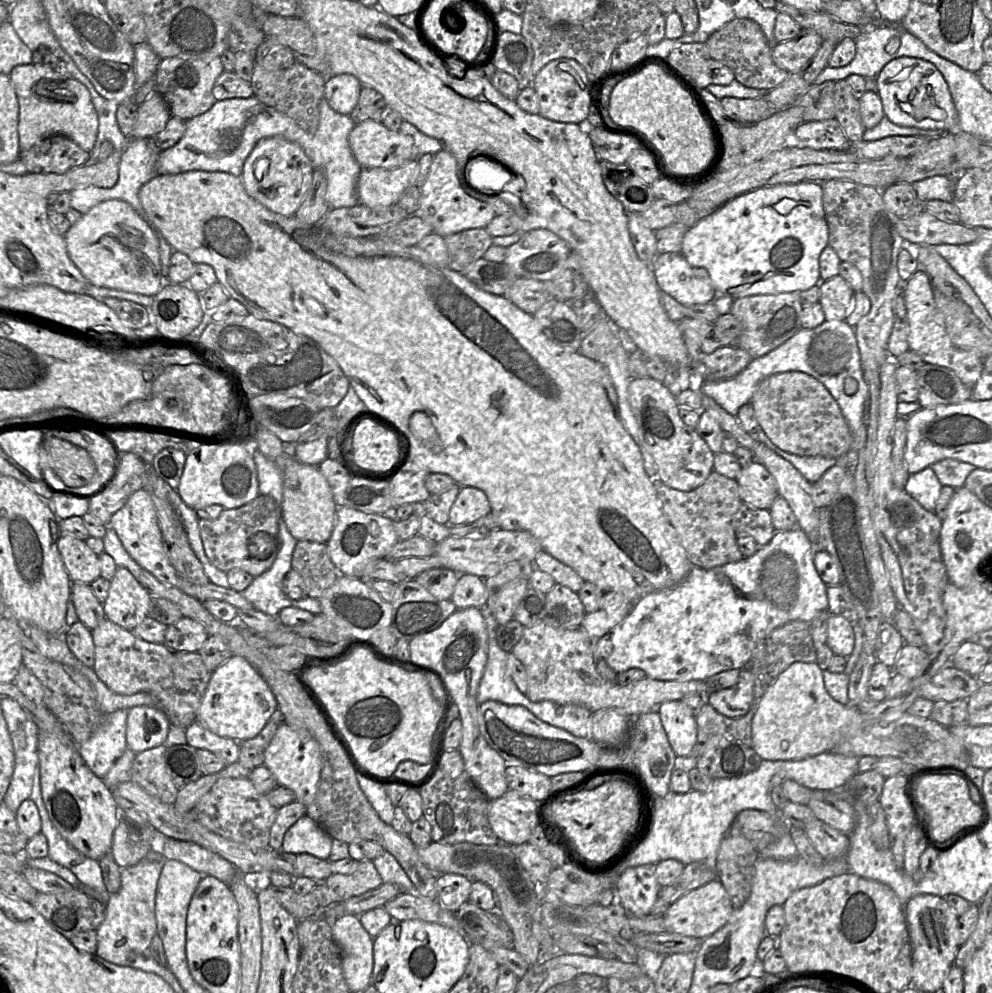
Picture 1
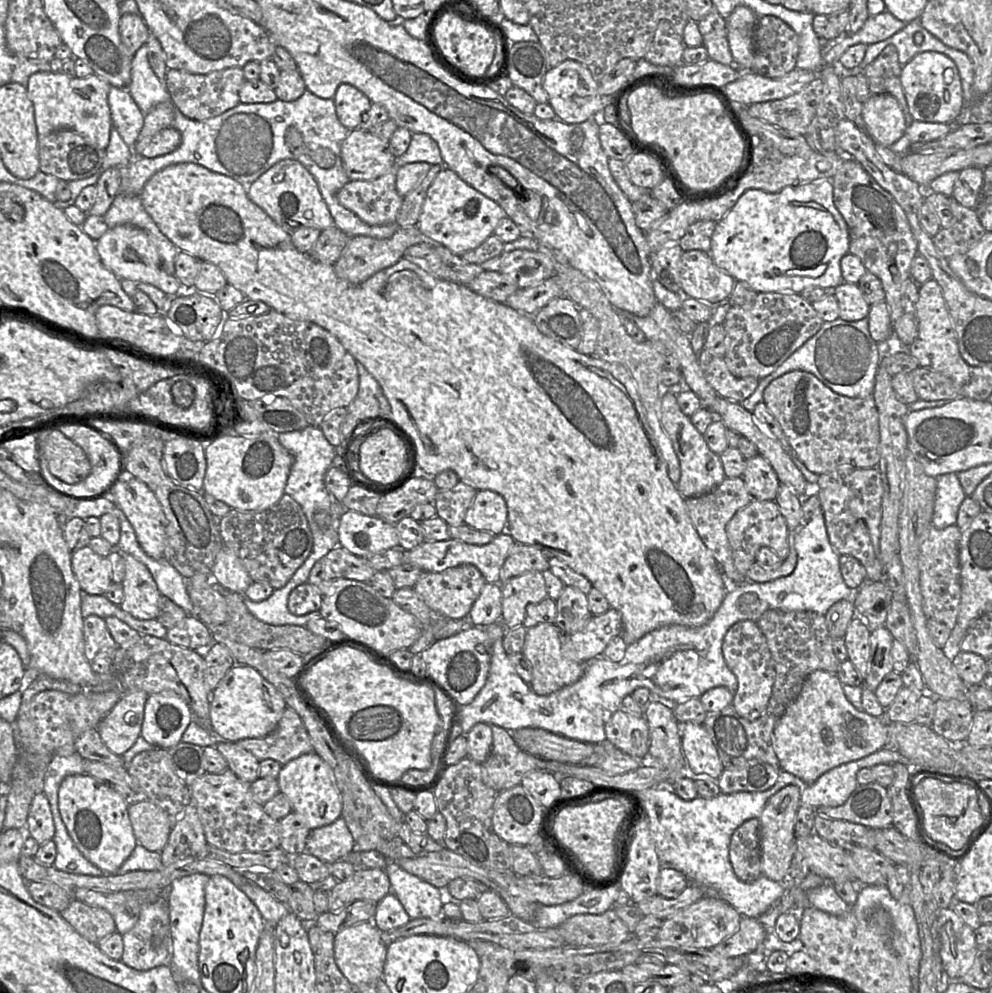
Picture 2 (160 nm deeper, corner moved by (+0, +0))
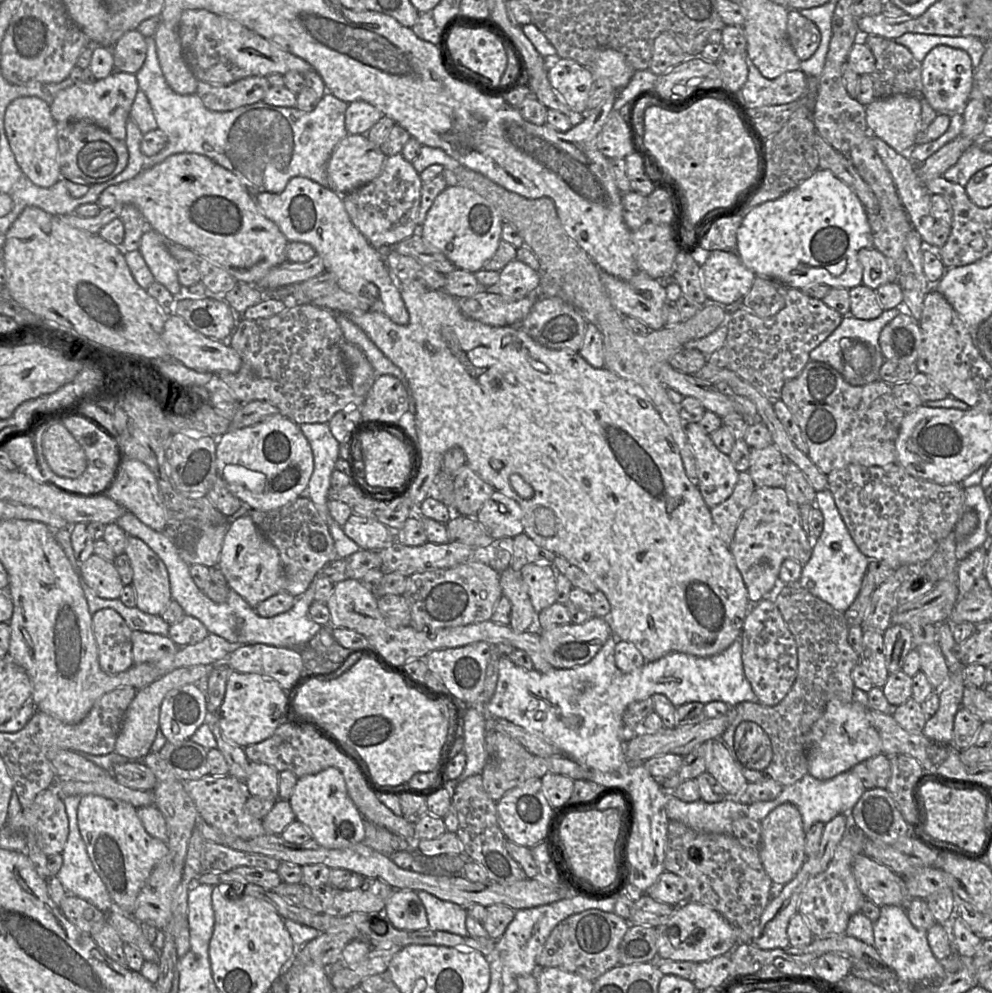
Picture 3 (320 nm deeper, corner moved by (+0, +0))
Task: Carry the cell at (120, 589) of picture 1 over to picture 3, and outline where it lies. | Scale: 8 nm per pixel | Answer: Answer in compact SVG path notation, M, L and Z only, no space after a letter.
M126 535L125 555L133 571L131 586L136 595L136 608L144 613L161 615L172 600L166 566L147 544Z

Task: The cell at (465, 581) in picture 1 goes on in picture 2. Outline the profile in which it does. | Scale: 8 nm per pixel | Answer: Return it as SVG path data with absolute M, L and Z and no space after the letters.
M486 583L474 602L468 620L479 627L498 623L502 615L502 589L499 583Z

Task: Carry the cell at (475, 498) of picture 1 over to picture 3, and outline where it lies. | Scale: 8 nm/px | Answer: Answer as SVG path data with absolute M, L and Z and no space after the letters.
M495 491L482 505L475 519L493 538L514 538L524 532L523 512L513 499Z

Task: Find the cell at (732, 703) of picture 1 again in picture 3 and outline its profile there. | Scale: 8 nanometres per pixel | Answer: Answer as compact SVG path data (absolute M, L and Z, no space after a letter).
M773 596L762 599L748 612L740 633L742 664L745 677L757 696L757 702L773 707L790 691L798 667L797 646Z

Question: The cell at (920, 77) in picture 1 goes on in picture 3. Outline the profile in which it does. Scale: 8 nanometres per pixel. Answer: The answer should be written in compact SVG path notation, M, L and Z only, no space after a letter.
M946 45L932 48L921 62L923 94L938 114L961 112L973 88L974 68L969 54Z

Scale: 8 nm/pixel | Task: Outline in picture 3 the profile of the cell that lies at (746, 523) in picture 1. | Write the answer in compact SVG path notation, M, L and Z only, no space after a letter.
M756 487L730 545L749 600L758 603L775 591L784 560L791 559L801 566L805 565L811 557L813 543L802 528L799 506L788 498L783 487Z

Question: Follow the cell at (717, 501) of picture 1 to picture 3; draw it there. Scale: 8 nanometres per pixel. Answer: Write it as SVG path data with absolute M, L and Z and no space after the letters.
M740 472L732 494L710 509L721 539L730 547L737 525L747 509L756 486L748 472Z

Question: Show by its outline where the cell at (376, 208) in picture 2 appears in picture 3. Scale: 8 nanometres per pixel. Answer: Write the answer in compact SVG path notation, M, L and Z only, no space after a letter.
M400 153L387 157L376 179L343 194L343 202L352 223L373 247L393 247L415 233L422 186L419 173Z

